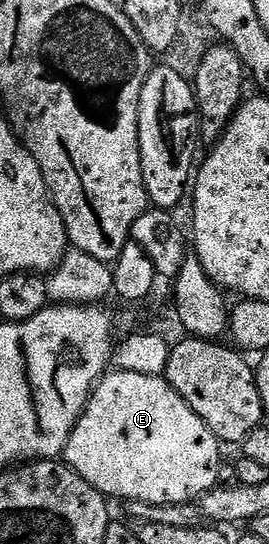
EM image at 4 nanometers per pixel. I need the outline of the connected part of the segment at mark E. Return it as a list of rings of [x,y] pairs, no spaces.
[[[115,369],[94,387],[90,403],[68,440],[64,461],[88,480],[88,484],[111,499],[127,498],[130,504],[146,502],[150,506],[171,506],[201,499],[203,494],[219,485],[219,467],[224,462],[221,448],[218,435],[171,388],[165,377]]]

